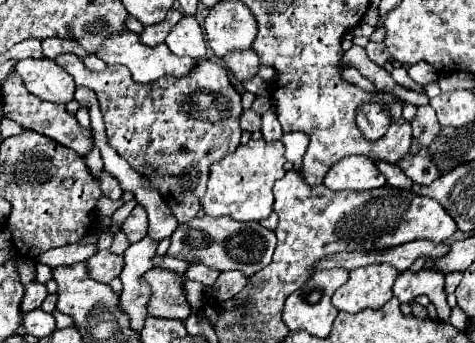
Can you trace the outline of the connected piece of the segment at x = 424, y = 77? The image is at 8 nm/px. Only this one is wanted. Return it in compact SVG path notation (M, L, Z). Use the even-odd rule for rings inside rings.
M418 62L418 64L410 66L410 68L408 68L408 74L410 74L420 86L426 86L426 84L432 82L434 78L438 78L436 70L434 70L430 64L426 64L426 62Z

